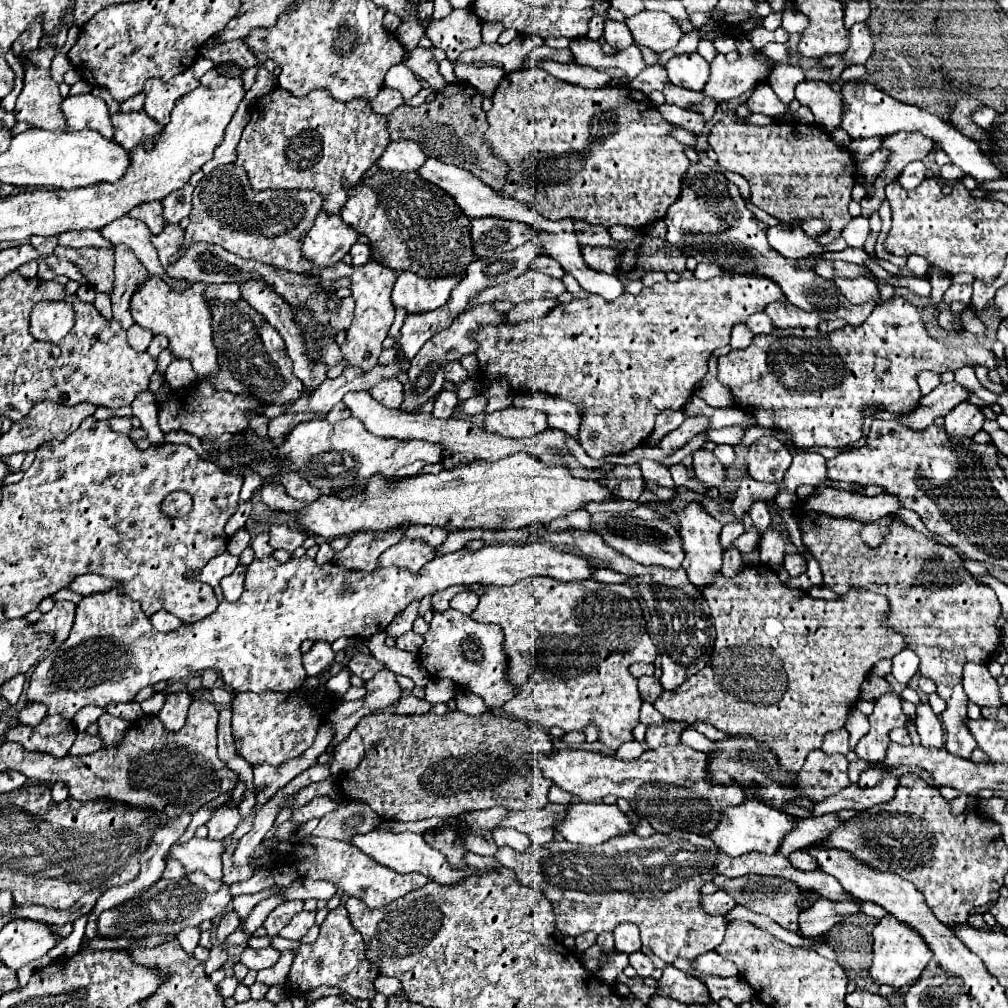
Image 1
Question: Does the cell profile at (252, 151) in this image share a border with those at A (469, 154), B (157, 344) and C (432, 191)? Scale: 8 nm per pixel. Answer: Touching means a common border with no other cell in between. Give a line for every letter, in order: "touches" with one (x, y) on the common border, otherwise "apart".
A: touches (386, 128)
B: apart
C: touches (348, 199)

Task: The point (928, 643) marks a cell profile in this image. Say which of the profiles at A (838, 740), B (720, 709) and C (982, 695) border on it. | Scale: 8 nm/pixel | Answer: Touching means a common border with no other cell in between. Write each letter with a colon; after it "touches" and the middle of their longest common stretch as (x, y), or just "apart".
A: apart
B: touches (883, 614)
C: touches (961, 677)

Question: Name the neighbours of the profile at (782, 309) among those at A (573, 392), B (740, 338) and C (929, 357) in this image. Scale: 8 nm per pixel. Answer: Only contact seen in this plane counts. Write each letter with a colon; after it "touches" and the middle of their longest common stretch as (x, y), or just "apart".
A: touches (773, 302)
B: apart
C: touches (796, 326)

